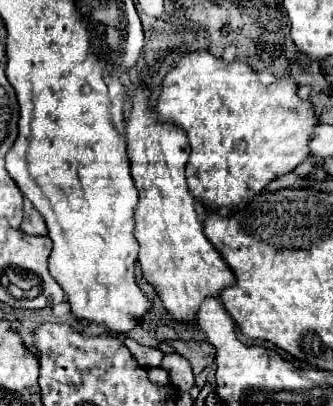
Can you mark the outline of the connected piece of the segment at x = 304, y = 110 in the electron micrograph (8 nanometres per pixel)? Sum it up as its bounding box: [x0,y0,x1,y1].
[153,50,317,208]

